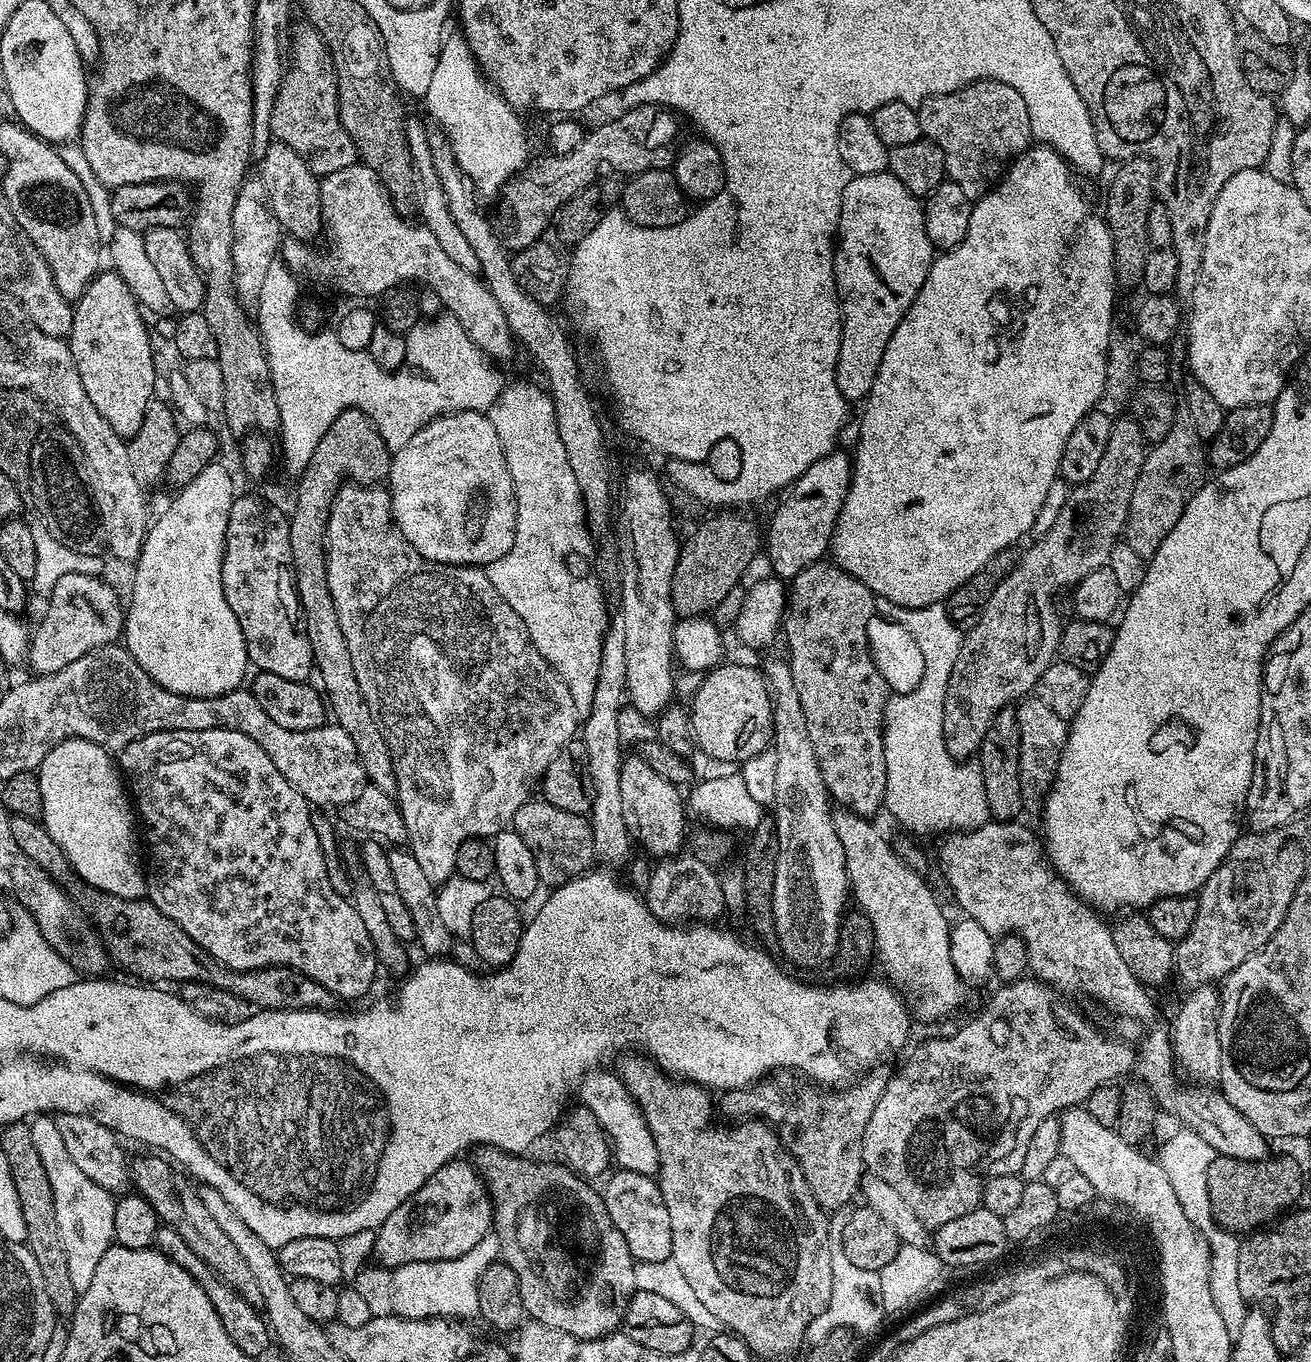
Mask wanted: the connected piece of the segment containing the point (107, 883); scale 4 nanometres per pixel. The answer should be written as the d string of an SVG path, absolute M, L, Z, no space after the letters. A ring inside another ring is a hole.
M63 740L60 744L53 744L52 748L46 754L46 758L40 764L38 769L38 775L36 776L36 781L38 782L38 786L40 787L40 797L42 798L42 810L39 815L39 819L42 821L44 828L49 832L50 837L53 838L53 842L56 843L62 852L62 854L68 859L68 864L71 866L73 873L78 877L81 876L82 879L85 880L86 883L89 884L89 889L95 890L97 892L103 892L105 896L117 896L118 898L122 898L123 900L138 900L141 899L148 891L148 882L146 879L146 868L140 865L140 856L142 860L142 848L136 845L136 828L138 832L138 816L134 811L133 805L130 803L129 793L126 791L125 781L122 779L122 773L118 767L117 761L114 759L113 753L109 751L109 749L103 748L102 746L98 746L94 742L86 742L85 740Z

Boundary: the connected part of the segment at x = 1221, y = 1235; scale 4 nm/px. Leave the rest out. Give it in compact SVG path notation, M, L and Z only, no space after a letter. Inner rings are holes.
M1179 1130L1160 1148L1158 1162L1170 1178L1170 1186L1174 1186L1174 1194L1178 1194L1178 1202L1182 1202L1182 1210L1186 1218L1196 1228L1197 1232L1208 1241L1208 1250L1212 1253L1212 1269L1210 1270L1210 1294L1214 1298L1214 1306L1218 1314L1226 1322L1230 1330L1239 1328L1240 1321L1246 1315L1246 1301L1238 1290L1238 1254L1241 1241L1237 1233L1221 1228L1216 1222L1216 1213L1212 1211L1210 1194L1206 1190L1206 1170L1210 1170L1210 1162L1218 1155L1197 1132Z

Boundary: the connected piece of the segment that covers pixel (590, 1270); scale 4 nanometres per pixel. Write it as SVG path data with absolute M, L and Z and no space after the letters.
M480 1146L475 1149L476 1160L474 1167L476 1173L484 1180L484 1185L488 1188L488 1194L492 1197L492 1227L496 1241L500 1244L499 1259L514 1270L518 1278L518 1290L522 1290L522 1306L525 1313L531 1319L542 1322L546 1326L554 1326L558 1330L566 1330L578 1342L585 1340L596 1340L600 1336L613 1335L623 1325L624 1312L636 1290L634 1280L634 1270L636 1264L630 1254L630 1246L626 1246L626 1238L622 1238L622 1230L610 1222L610 1214L604 1205L603 1195L591 1188L593 1186L587 1179L573 1172L564 1162L558 1164L547 1164L544 1160L527 1160L529 1157L515 1152L503 1152L500 1148L490 1148Z

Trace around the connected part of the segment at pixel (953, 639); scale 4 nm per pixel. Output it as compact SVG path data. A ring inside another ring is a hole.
M885 603L882 612L883 615L892 619L895 624L900 624L905 628L910 634L910 638L914 638L918 650L922 650L922 662L924 663L922 678L918 682L918 686L909 692L889 695L888 704L884 708L884 749L886 750L886 794L884 795L884 808L894 819L901 820L906 827L917 828L920 832L944 832L943 834L951 834L974 830L978 826L989 823L990 820L988 803L986 802L986 786L982 786L982 770L979 763L955 760L950 754L950 750L946 750L946 742L942 738L942 710L946 702L946 686L950 682L950 674L954 670L954 662L958 662L958 650L960 649L962 639L961 625L948 616L948 609L943 603L931 604L925 608L900 608L896 604Z

